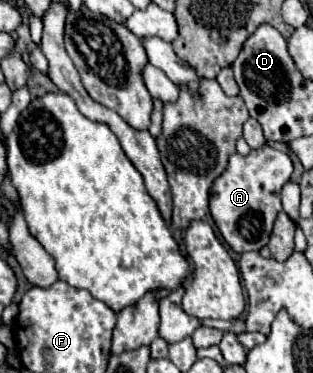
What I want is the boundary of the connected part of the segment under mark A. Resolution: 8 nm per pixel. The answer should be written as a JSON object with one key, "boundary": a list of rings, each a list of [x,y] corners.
{"boundary":[[[264,145],[262,149],[252,149],[246,157],[234,153],[226,171],[214,181],[210,189],[210,213],[220,229],[226,243],[236,253],[260,251],[268,245],[274,221],[282,211],[280,191],[290,181],[294,165],[288,153]]]}

